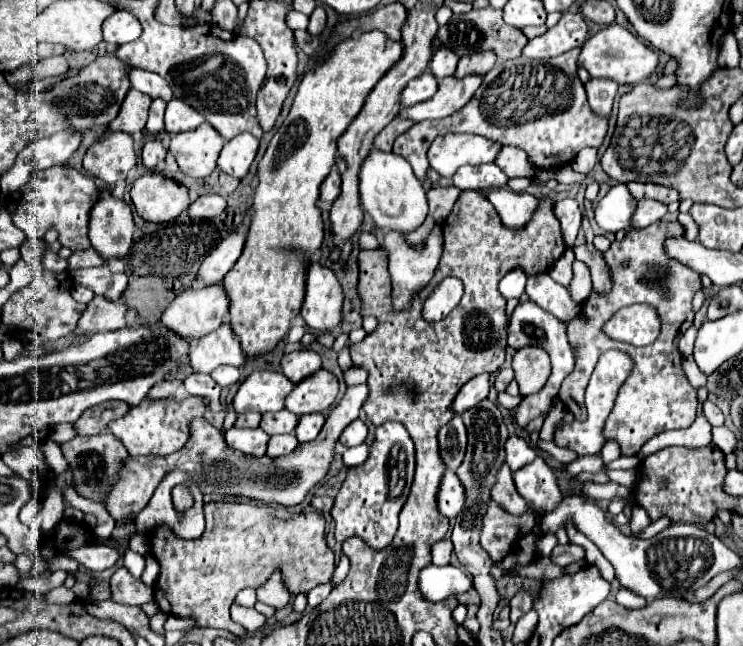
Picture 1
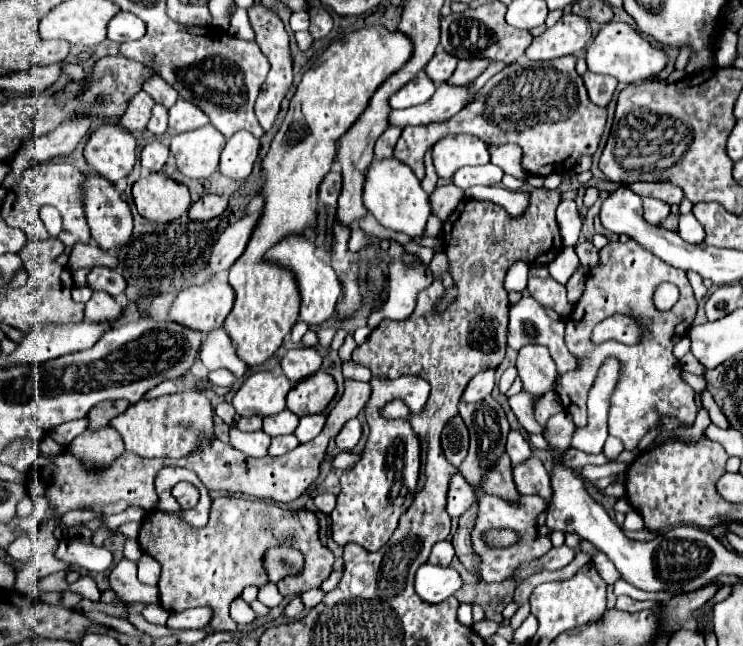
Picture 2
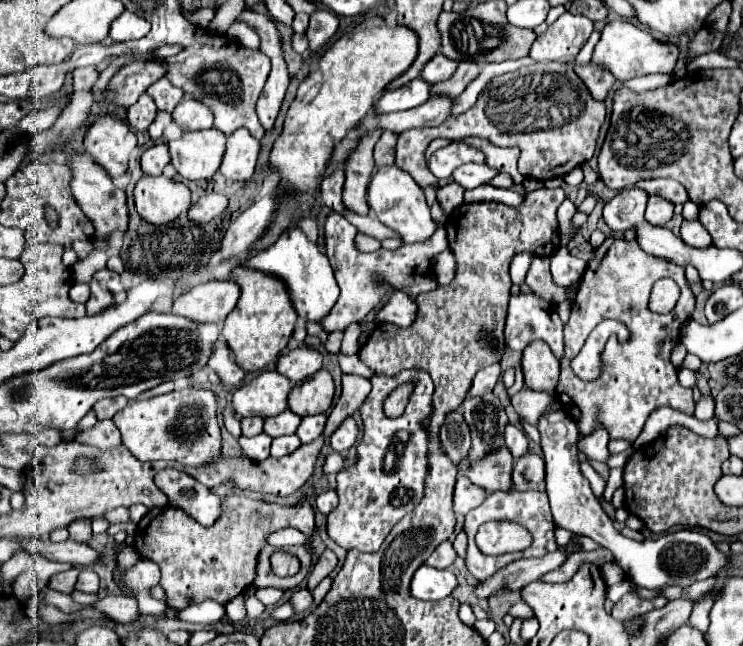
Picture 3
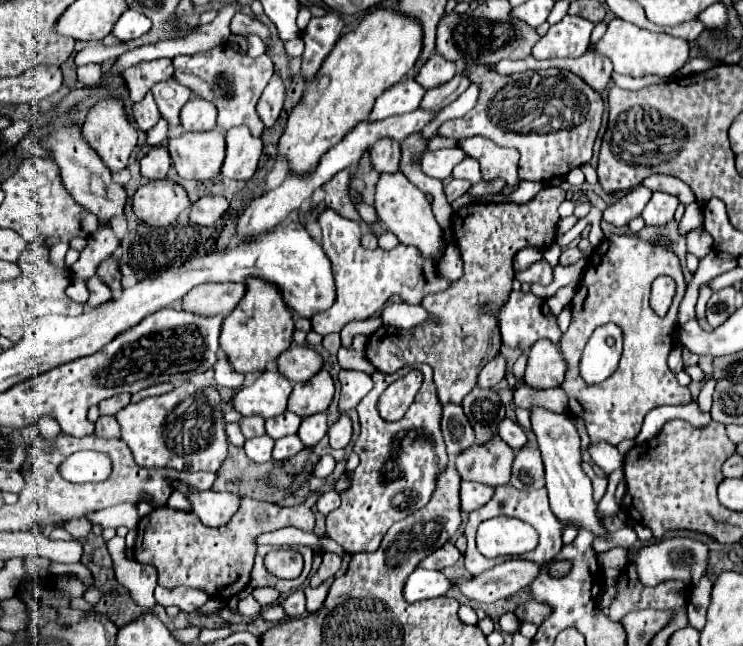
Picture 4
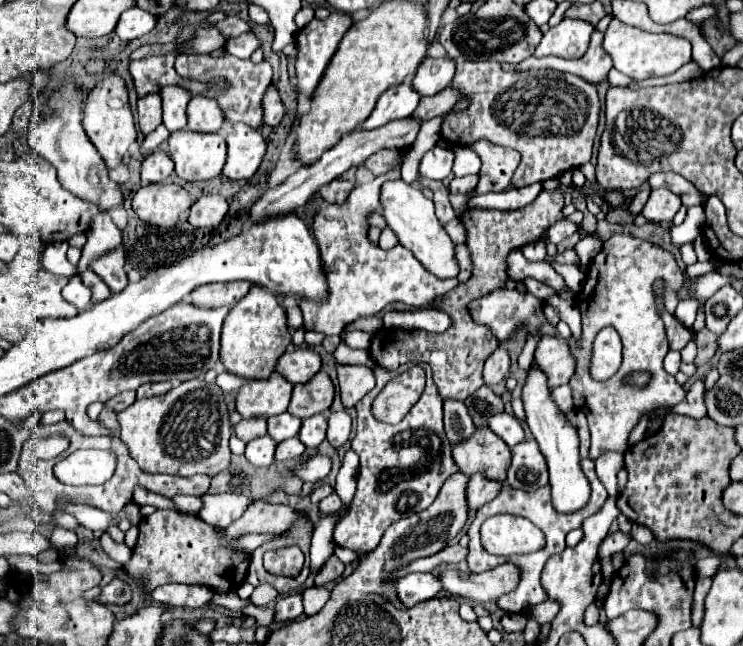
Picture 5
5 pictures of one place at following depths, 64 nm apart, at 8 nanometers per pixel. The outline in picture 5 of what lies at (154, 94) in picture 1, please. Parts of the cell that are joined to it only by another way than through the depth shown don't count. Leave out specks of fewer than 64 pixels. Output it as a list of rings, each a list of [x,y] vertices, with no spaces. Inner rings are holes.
[[[166,86],[160,90],[162,110],[164,110],[164,126],[170,133],[186,128],[186,106],[190,102],[190,94],[178,86]]]

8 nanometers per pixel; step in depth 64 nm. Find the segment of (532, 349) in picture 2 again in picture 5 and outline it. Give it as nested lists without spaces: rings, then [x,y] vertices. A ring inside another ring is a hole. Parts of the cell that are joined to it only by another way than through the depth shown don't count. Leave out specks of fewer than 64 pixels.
[[[542,336],[534,362],[548,374],[548,384],[552,388],[570,382],[576,370],[576,360],[568,348],[568,342],[556,336]]]

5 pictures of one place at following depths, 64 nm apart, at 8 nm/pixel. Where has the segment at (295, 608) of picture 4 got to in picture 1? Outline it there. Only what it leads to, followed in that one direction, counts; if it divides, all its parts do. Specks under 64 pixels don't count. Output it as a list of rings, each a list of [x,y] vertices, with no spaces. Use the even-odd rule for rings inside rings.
[[[330,582],[328,584],[320,584],[320,586],[316,586],[316,588],[312,588],[312,592],[308,592],[306,594],[306,598],[308,598],[308,608],[316,608],[328,594],[330,594],[330,590],[332,590],[332,586],[330,586]]]

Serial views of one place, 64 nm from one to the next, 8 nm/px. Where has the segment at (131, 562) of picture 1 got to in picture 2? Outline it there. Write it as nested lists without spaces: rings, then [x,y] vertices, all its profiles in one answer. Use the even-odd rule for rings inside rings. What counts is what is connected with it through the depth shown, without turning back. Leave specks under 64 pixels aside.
[[[134,538],[126,540],[126,544],[124,544],[124,556],[130,558],[130,560],[134,560],[134,562],[138,562],[138,558],[142,556],[142,550],[140,550],[140,546],[138,546],[138,542]]]

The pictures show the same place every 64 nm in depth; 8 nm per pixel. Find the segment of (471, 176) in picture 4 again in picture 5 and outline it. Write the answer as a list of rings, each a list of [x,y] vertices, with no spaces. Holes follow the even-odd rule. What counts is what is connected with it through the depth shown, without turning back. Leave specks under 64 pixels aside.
[[[450,146],[450,150],[454,152],[454,176],[468,176],[468,174],[478,174],[480,172],[480,156],[476,156],[476,152],[472,152],[466,146]]]

